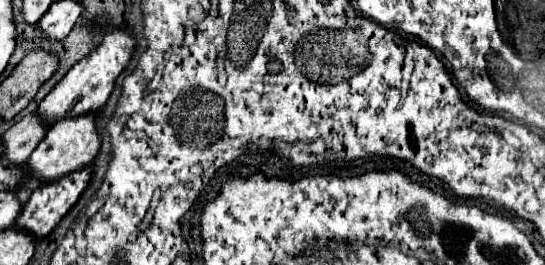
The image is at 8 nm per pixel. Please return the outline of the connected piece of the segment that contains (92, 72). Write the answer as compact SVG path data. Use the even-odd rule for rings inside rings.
M110 33L104 37L104 41L82 61L78 61L64 79L40 101L36 115L46 121L48 125L54 125L56 121L64 117L80 117L88 113L96 113L108 99L108 95L114 89L116 77L122 73L122 69L128 65L132 51L134 51L134 39L128 33Z

